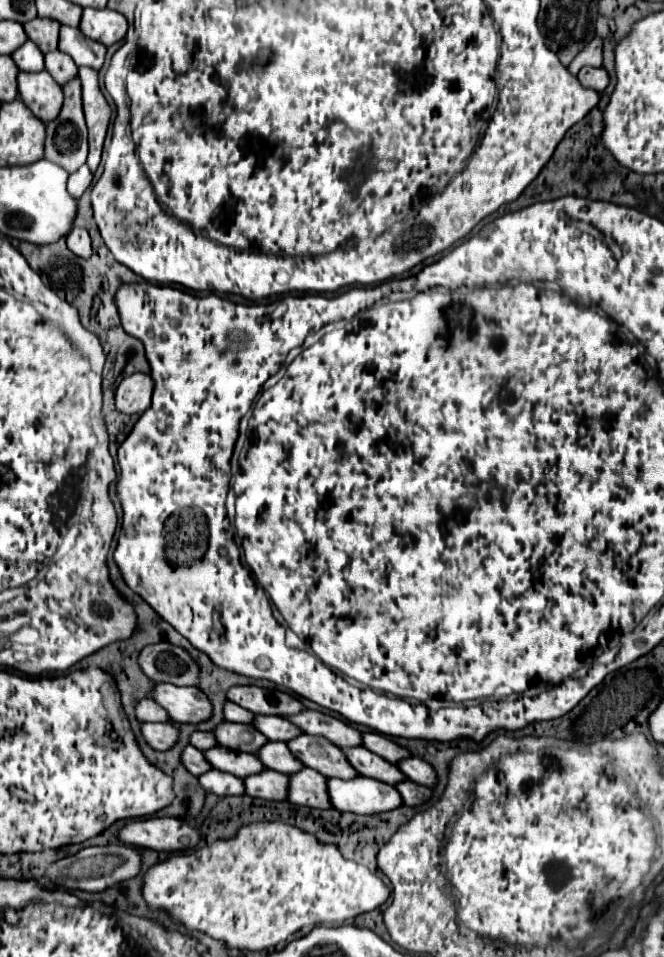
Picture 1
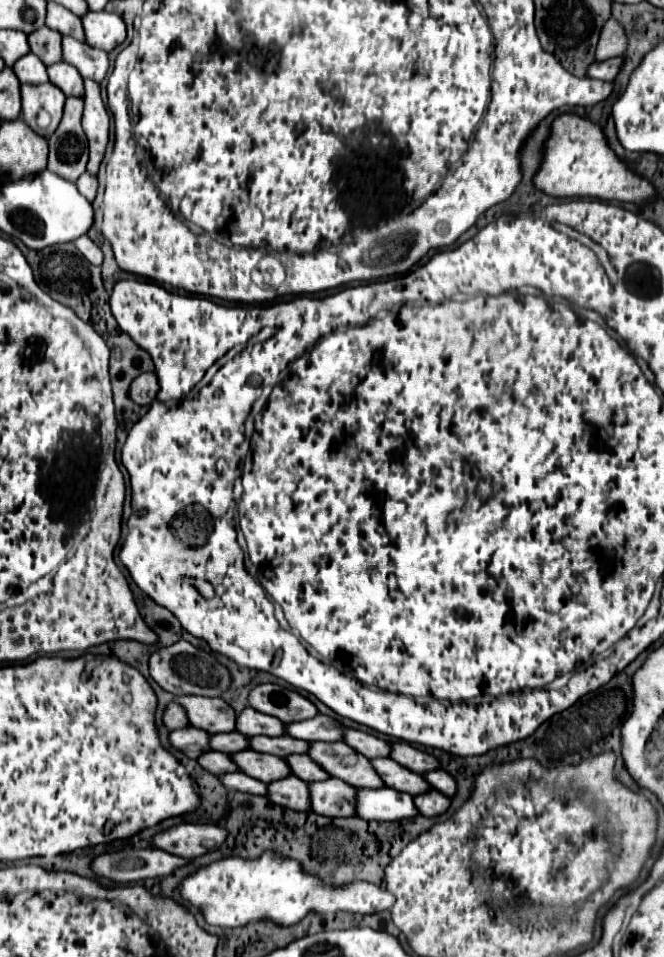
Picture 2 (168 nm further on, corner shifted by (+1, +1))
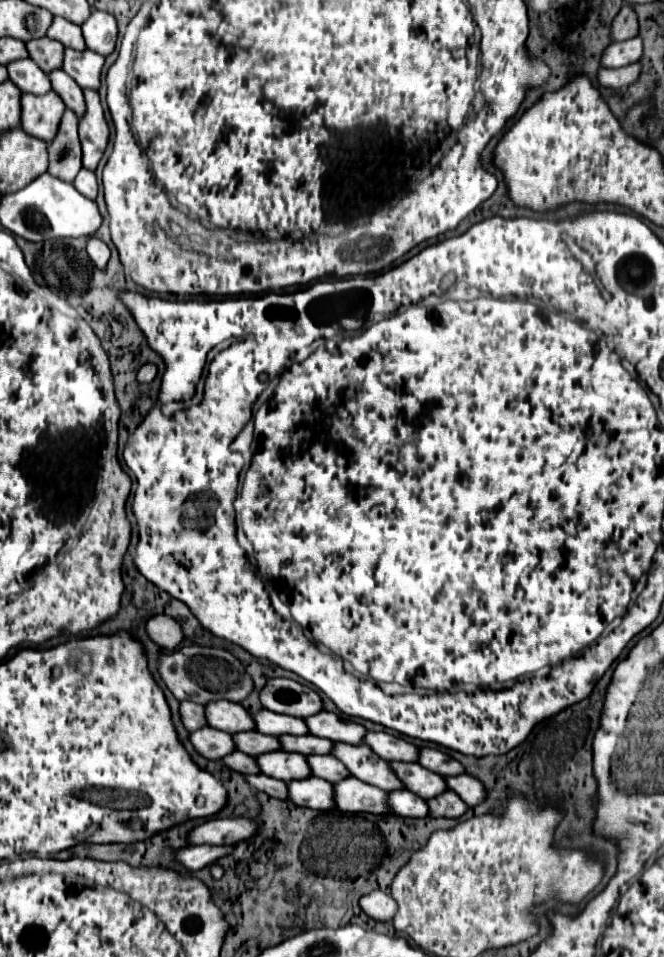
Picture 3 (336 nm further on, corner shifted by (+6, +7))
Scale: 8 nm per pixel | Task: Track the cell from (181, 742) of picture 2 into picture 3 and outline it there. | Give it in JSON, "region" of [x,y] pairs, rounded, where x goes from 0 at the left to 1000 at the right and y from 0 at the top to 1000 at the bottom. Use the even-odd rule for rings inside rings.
{"region":[[[316,759],[286,765],[283,771],[295,782],[295,786],[313,794],[331,794],[331,790],[340,790],[346,784],[352,784],[349,769],[343,765],[322,763]]]}

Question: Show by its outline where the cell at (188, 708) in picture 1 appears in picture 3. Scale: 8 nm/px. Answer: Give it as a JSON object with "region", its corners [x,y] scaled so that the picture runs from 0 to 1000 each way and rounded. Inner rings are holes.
{"region":[[[322,731],[322,734],[313,734],[307,738],[307,742],[310,742],[313,759],[319,759],[325,763],[337,763],[343,767],[383,763],[377,746],[355,734]]]}

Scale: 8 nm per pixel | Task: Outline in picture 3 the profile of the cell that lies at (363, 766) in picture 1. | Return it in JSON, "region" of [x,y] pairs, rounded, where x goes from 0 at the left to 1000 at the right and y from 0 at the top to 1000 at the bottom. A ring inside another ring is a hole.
{"region":[[[584,796],[584,798],[593,805],[593,809],[605,815],[611,825],[623,828],[639,836],[654,834],[660,832],[660,828],[672,825],[669,813],[663,809],[654,809],[627,796]]]}

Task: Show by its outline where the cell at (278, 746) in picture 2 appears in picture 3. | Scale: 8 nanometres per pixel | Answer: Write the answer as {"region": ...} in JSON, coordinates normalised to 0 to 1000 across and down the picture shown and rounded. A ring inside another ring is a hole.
{"region":[[[458,767],[458,769],[419,769],[419,773],[422,773],[425,784],[449,786],[449,788],[458,788],[458,790],[497,788],[497,782],[503,777],[500,773],[467,769],[467,767]]]}

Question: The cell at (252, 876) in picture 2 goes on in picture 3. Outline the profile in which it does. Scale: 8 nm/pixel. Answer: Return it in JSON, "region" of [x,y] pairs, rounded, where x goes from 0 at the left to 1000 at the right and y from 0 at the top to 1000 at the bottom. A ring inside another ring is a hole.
{"region":[[[560,930],[557,934],[545,936],[539,945],[542,945],[542,949],[545,949],[554,957],[560,957],[560,959],[566,959],[566,961],[575,961],[575,963],[590,961],[590,957],[593,957],[593,953],[596,953],[596,943],[593,943],[593,938],[590,938],[587,934],[581,934],[581,932],[575,932],[575,930]]]}

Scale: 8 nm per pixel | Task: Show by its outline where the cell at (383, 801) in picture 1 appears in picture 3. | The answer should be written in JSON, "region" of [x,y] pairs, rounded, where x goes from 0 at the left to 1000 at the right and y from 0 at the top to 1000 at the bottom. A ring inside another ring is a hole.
{"region":[[[617,825],[584,828],[581,840],[584,840],[587,848],[599,851],[599,853],[617,853],[617,855],[639,855],[639,853],[645,853],[642,836],[630,834]]]}

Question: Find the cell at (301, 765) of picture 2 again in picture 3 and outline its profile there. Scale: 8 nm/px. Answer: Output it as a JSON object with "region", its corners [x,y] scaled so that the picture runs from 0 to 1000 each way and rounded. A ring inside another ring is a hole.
{"region":[[[473,788],[473,790],[464,790],[461,794],[464,794],[470,811],[479,811],[479,813],[494,815],[500,819],[521,813],[521,811],[527,811],[521,807],[521,800],[515,796],[509,796],[509,794],[503,794],[503,790],[497,790],[497,788],[488,788],[488,790]]]}

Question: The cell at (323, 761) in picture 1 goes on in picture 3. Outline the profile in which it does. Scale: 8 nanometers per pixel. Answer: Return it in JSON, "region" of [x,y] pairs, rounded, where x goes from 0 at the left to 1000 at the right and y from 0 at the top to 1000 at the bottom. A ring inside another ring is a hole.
{"region":[[[503,775],[497,788],[509,792],[533,813],[551,819],[560,819],[581,828],[608,823],[602,815],[593,811],[593,807],[587,807],[587,798],[563,790],[563,786],[551,782],[551,777],[533,780],[533,777],[518,777],[518,775]]]}

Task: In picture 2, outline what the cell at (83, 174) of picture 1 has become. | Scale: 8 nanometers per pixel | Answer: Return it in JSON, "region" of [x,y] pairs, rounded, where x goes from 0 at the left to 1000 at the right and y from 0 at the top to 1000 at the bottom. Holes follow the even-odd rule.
{"region":[[[122,182],[119,184],[119,188],[113,190],[116,192],[116,199],[134,209],[134,211],[140,211],[143,209],[143,203],[146,203],[146,194],[149,194],[149,190],[146,190],[146,186],[143,184],[137,184],[137,182]]]}

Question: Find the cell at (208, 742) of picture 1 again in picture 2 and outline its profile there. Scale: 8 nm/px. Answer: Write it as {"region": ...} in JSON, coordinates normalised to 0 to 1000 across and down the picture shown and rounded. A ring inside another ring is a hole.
{"region":[[[345,765],[345,767],[324,767],[318,769],[318,782],[330,784],[330,786],[342,786],[342,788],[357,788],[372,780],[372,771],[360,765]]]}

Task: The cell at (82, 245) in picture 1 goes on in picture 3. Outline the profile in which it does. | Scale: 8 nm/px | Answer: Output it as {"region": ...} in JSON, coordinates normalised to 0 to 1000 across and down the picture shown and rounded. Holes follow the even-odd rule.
{"region":[[[136,247],[133,253],[130,253],[130,263],[133,263],[133,268],[142,268],[142,276],[145,276],[151,282],[157,282],[160,274],[163,274],[163,270],[166,270],[163,257],[160,257],[154,251]]]}

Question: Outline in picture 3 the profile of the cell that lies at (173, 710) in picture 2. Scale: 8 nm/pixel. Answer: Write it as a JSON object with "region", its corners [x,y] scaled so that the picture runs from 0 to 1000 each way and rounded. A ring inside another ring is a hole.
{"region":[[[277,731],[271,734],[271,750],[274,750],[274,757],[280,763],[295,763],[298,759],[310,759],[310,752],[307,752],[307,738],[295,736],[295,734],[286,734],[286,731]]]}

